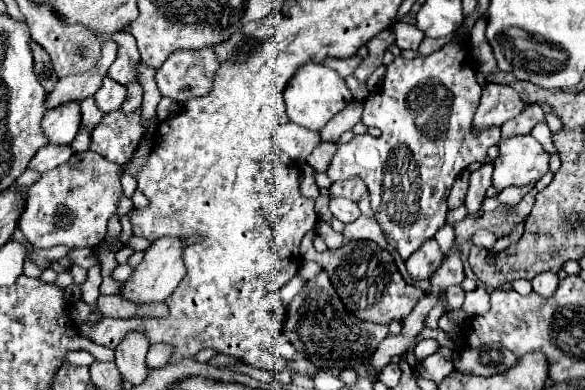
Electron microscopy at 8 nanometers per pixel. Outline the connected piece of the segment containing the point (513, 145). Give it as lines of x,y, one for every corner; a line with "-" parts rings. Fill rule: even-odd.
530,134
504,138
498,148
500,152
494,160
492,174
494,188
498,190
504,190
506,186
534,184
548,172
550,156

